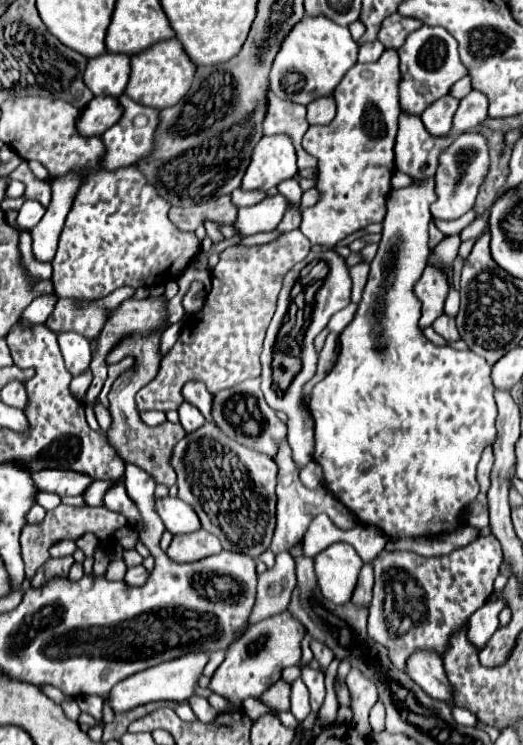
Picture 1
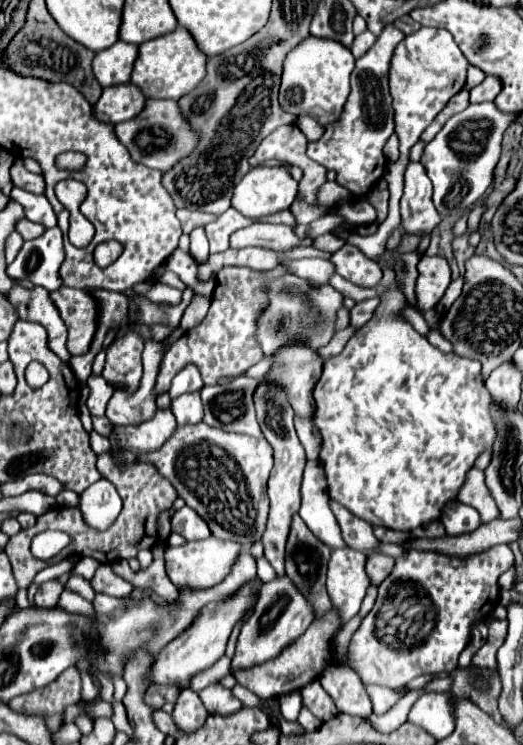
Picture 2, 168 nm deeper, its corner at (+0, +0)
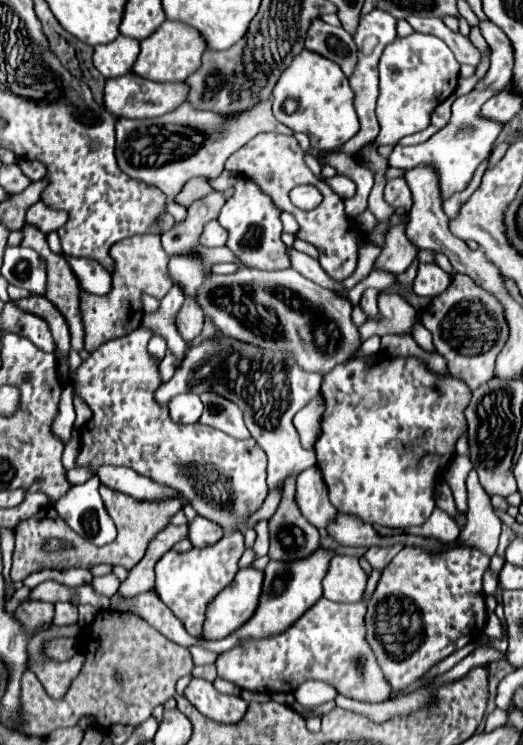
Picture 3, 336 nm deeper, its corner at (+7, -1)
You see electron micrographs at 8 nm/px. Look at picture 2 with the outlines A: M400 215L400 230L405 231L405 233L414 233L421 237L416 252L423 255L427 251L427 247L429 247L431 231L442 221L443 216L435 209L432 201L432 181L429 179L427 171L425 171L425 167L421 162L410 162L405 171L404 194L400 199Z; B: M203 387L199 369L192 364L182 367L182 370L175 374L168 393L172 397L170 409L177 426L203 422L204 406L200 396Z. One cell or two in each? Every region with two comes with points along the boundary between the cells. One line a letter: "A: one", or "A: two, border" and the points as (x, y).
A: one
B: two, border (199, 392), (182, 392), (172, 398)

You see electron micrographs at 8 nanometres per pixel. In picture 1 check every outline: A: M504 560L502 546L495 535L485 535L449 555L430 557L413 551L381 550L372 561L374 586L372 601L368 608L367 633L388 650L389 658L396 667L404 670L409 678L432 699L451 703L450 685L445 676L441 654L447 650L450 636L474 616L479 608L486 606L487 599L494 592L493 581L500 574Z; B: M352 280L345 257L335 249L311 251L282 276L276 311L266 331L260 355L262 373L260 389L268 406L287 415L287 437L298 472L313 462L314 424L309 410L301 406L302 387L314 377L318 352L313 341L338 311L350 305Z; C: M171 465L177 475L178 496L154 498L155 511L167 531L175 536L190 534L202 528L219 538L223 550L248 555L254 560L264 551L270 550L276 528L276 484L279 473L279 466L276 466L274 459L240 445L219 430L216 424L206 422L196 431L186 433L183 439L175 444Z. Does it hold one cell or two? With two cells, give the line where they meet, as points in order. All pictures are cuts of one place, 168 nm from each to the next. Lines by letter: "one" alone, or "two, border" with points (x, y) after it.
A: two, border (440, 655), (432, 649), (415, 650), (406, 659), (404, 669)
B: one
C: two, border (178, 495), (191, 508), (202, 527)

